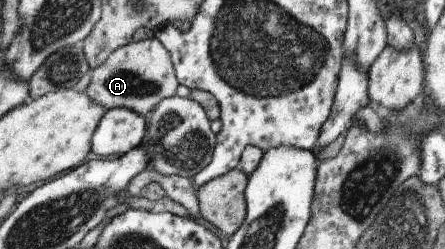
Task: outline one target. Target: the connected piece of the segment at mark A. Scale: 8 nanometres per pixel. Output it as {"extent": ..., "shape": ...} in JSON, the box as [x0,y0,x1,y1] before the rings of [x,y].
{"extent":[86,37,178,116],"shape":[[[153,37],[128,43],[113,51],[105,63],[92,70],[86,94],[105,112],[115,108],[129,108],[144,116],[165,98],[173,97],[177,93],[178,84],[171,54]]]}

